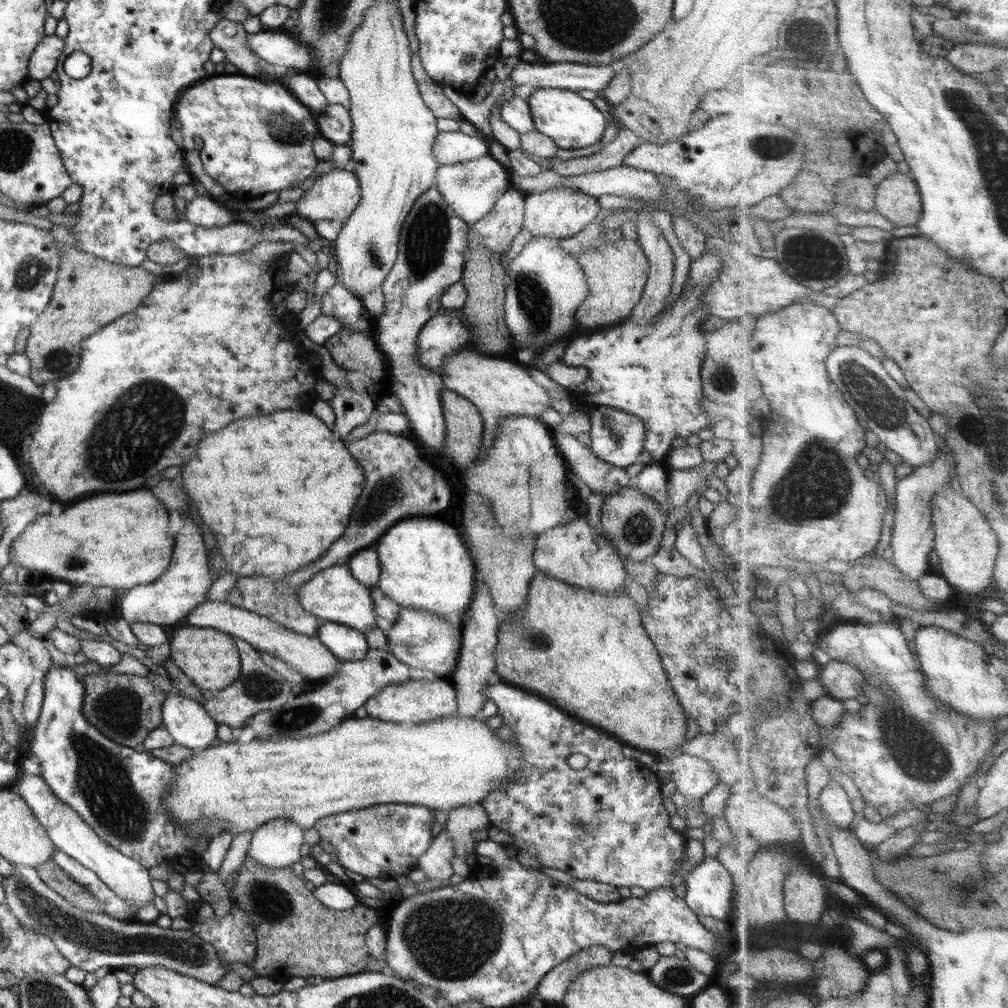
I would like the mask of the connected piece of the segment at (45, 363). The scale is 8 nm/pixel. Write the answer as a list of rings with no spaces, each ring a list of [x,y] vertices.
[[[58,243],[57,247],[60,260],[52,298],[48,308],[29,326],[31,331],[24,352],[31,360],[29,377],[42,386],[46,382],[56,384],[58,379],[72,374],[81,361],[81,342],[109,322],[132,313],[161,280],[159,275],[141,266],[106,262],[71,244]]]

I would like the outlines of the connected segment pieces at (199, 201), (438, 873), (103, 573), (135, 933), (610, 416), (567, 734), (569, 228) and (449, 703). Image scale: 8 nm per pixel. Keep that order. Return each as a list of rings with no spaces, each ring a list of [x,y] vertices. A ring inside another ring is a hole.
[[[197,196],[187,201],[184,220],[204,228],[218,228],[234,223],[238,219],[236,212],[220,206],[212,196]]]
[[[444,828],[433,837],[428,850],[418,859],[417,867],[428,875],[430,882],[449,880],[455,874],[450,868],[453,856],[453,842]]]
[[[130,488],[120,494],[100,494],[94,498],[83,498],[78,504],[68,506],[60,516],[43,514],[36,516],[32,524],[12,541],[9,562],[23,566],[30,574],[36,571],[49,580],[66,581],[72,585],[92,587],[111,586],[128,590],[152,584],[168,568],[175,547],[175,538],[169,530],[169,511],[150,490]]]
[[[10,864],[16,867],[16,871],[2,880],[2,888],[6,892],[4,904],[24,928],[48,936],[72,967],[93,973],[106,966],[113,971],[126,966],[136,966],[140,970],[160,965],[211,985],[220,982],[225,975],[216,948],[190,930],[160,928],[154,922],[117,921],[105,914],[84,912],[42,882],[35,868]]]
[[[593,406],[589,410],[589,416],[592,424],[589,436],[592,442],[588,448],[594,452],[598,460],[604,460],[610,466],[618,466],[624,470],[640,462],[640,455],[645,452],[644,435],[646,435],[646,426],[640,418],[608,406]]]
[[[504,681],[498,684],[486,685],[483,688],[483,693],[487,696],[488,701],[491,700],[499,708],[499,715],[503,718],[503,724],[510,726],[514,731],[516,741],[512,744],[521,750],[521,770],[519,770],[521,774],[513,778],[513,782],[509,782],[506,786],[487,794],[486,798],[480,802],[486,809],[486,814],[489,816],[492,826],[511,834],[514,840],[509,846],[511,849],[514,851],[526,850],[528,854],[538,858],[542,868],[558,868],[558,870],[567,872],[576,880],[590,880],[616,887],[628,886],[630,888],[630,886],[640,886],[647,893],[652,893],[654,890],[664,889],[681,882],[681,878],[672,873],[682,865],[686,837],[684,833],[679,833],[676,829],[670,827],[670,814],[666,811],[663,803],[663,794],[667,788],[662,787],[658,773],[652,771],[648,765],[624,756],[622,752],[624,744],[621,741],[563,711],[547,699],[527,693]],[[577,752],[578,754],[585,754],[589,758],[589,763],[586,767],[579,770],[572,769],[566,762],[568,756]]]
[[[554,187],[548,192],[542,192],[542,194],[525,196],[523,226],[532,235],[558,240],[564,237],[570,238],[577,232],[584,230],[587,224],[595,221],[600,209],[598,200],[594,196],[586,196],[580,190],[572,190],[572,187]]]
[[[408,679],[384,686],[364,703],[367,716],[386,722],[420,724],[457,714],[457,692],[449,679]]]

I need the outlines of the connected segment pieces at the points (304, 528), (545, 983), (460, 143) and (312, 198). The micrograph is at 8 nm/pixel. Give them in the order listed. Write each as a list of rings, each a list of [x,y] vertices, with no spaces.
[[[276,410],[272,414],[240,418],[218,432],[205,434],[199,442],[200,446],[194,452],[194,456],[181,466],[182,483],[180,485],[186,496],[192,498],[204,524],[207,526],[210,524],[208,528],[211,531],[214,530],[212,534],[217,541],[216,546],[221,552],[221,557],[224,557],[223,561],[227,566],[226,572],[235,572],[240,577],[260,575],[271,578],[273,581],[279,581],[284,575],[311,565],[330,548],[334,541],[344,535],[344,530],[348,528],[348,522],[350,522],[348,516],[352,512],[352,506],[358,500],[363,489],[364,469],[356,463],[356,459],[352,458],[342,439],[333,437],[332,430],[309,410]]]
[[[590,946],[590,948],[573,954],[568,960],[557,964],[549,970],[539,985],[535,988],[542,998],[542,1002],[548,1004],[560,1003],[567,993],[570,983],[583,970],[610,963],[614,952],[604,946]]]
[[[440,131],[433,142],[432,152],[440,165],[452,165],[486,156],[489,144],[462,131]]]
[[[332,169],[314,179],[314,183],[296,202],[295,214],[313,223],[348,220],[361,197],[359,180],[354,172]]]

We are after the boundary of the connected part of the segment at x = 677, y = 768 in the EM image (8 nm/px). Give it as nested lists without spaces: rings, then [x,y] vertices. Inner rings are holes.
[[[683,752],[665,759],[664,764],[672,772],[669,789],[676,789],[686,798],[702,798],[719,783],[717,772],[703,758]]]

